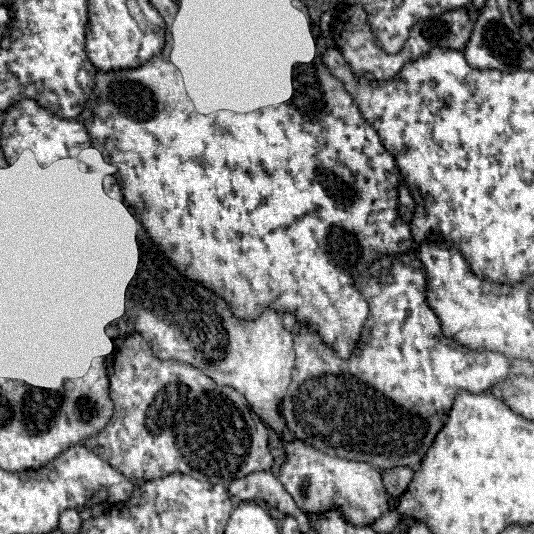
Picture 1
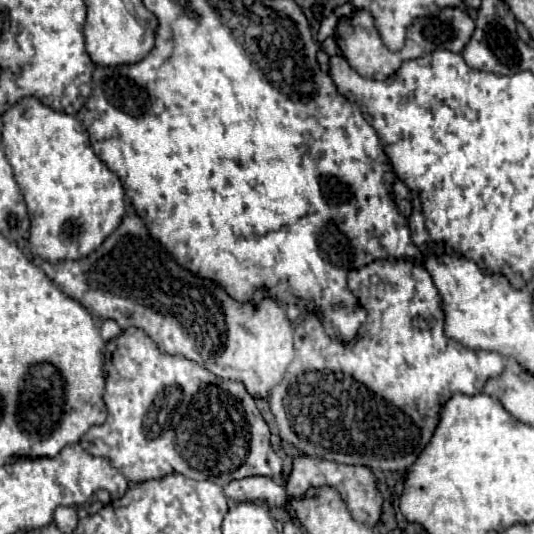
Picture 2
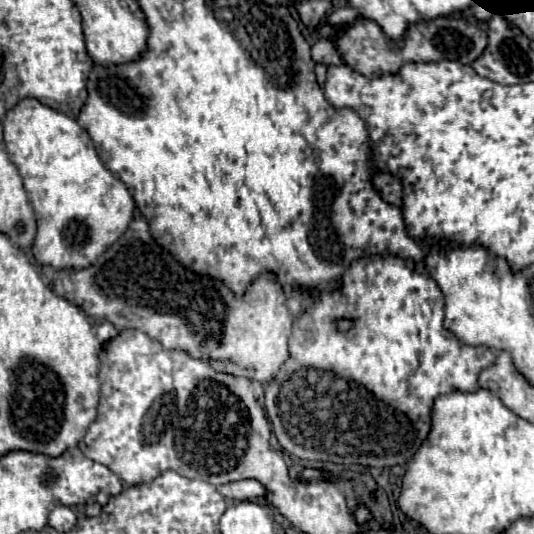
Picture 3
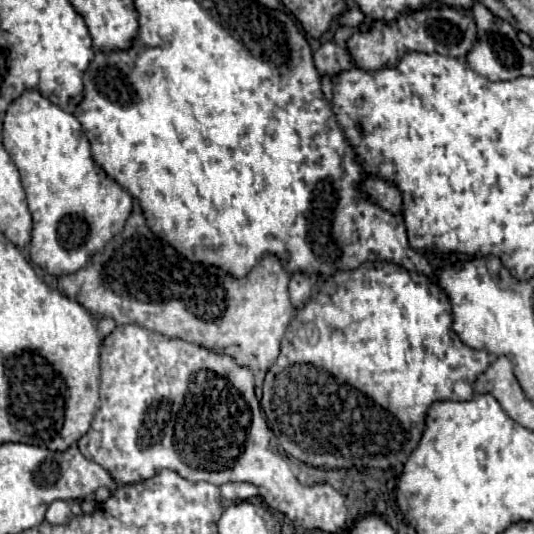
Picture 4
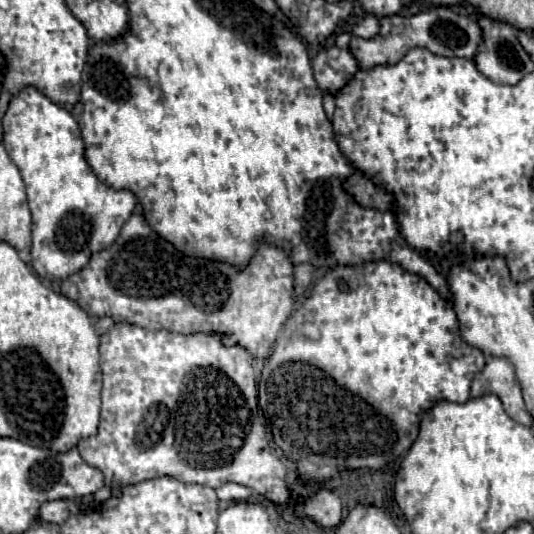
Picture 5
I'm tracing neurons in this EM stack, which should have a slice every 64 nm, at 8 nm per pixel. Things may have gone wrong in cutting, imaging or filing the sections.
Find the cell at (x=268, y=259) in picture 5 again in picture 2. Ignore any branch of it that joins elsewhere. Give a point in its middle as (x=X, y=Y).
(x=130, y=278)

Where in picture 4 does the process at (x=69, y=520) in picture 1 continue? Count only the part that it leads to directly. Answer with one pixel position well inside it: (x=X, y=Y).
(x=58, y=513)

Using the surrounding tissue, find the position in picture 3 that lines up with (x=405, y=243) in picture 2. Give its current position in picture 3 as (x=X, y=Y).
(x=400, y=234)

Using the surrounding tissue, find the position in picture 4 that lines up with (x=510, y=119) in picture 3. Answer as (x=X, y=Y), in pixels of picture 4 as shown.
(x=503, y=119)

